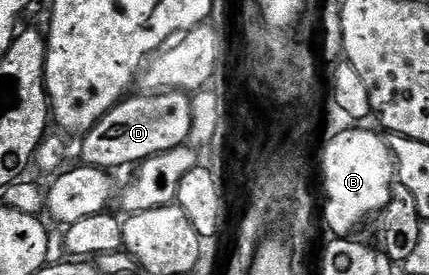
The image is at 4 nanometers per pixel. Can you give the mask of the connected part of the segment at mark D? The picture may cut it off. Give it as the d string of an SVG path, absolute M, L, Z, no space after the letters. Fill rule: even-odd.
M187 93L137 95L123 98L113 110L104 114L104 118L100 118L93 130L81 137L83 165L107 170L126 168L129 164L137 166L156 154L181 148L189 141L194 104Z

